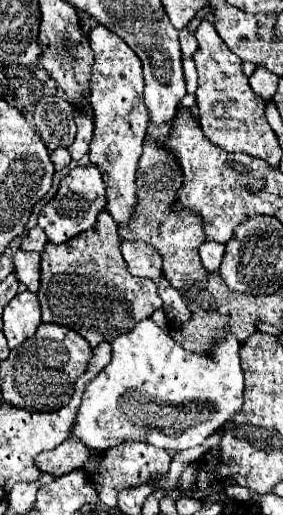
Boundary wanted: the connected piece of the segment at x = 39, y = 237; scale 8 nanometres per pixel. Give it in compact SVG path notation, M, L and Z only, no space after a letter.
M35 225L35 227L29 229L29 233L23 237L23 241L21 241L21 249L31 249L31 251L41 253L45 243L47 243L47 235L45 235L45 231L43 231L39 225Z

